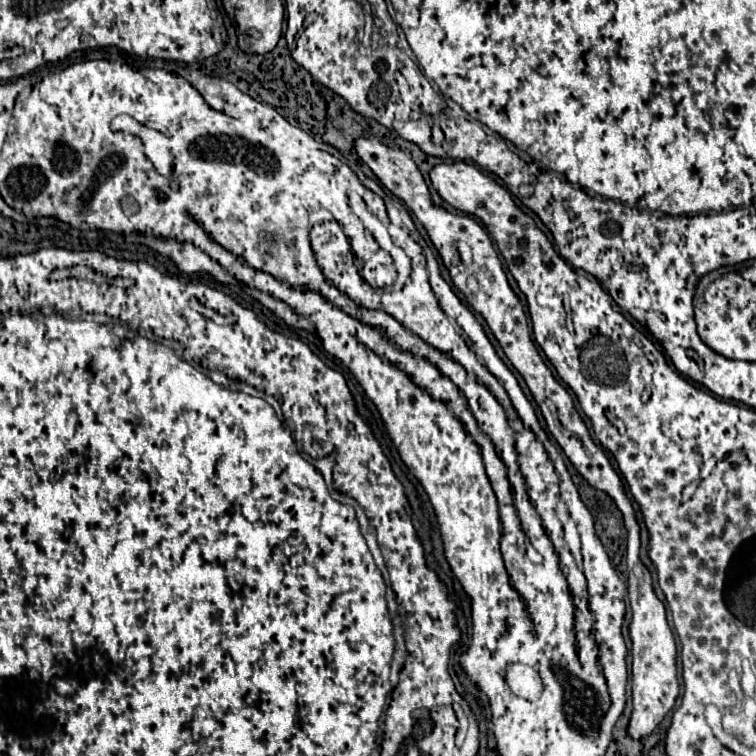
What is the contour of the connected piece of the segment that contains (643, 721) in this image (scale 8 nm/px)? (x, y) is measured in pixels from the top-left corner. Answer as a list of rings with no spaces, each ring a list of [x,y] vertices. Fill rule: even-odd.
[[[628,579],[628,597],[632,607],[630,639],[632,639],[632,703],[634,711],[628,725],[628,735],[640,739],[652,733],[666,713],[674,707],[680,685],[676,671],[676,643],[666,621],[664,603],[656,597],[652,579]]]

